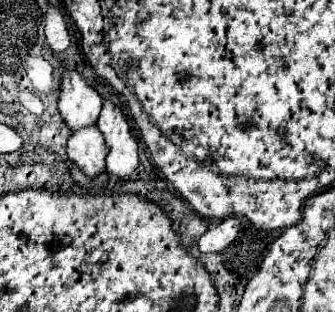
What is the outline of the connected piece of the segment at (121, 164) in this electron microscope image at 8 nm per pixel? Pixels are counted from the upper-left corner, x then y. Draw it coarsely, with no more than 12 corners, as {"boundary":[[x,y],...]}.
{"boundary":[[104,99],[96,125],[108,147],[106,171],[126,179],[138,143],[122,105]]}

